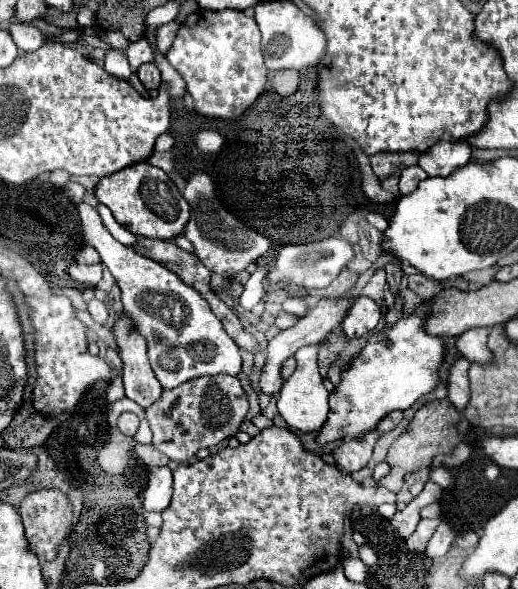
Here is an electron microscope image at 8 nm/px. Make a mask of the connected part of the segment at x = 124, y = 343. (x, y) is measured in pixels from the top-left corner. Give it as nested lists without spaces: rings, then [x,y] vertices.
[[[120,313],[112,331],[116,337],[118,355],[122,359],[122,377],[124,377],[126,397],[142,405],[142,409],[146,409],[146,405],[152,405],[162,393],[162,385],[154,377],[154,371],[148,359],[146,337],[134,329],[126,313]]]

